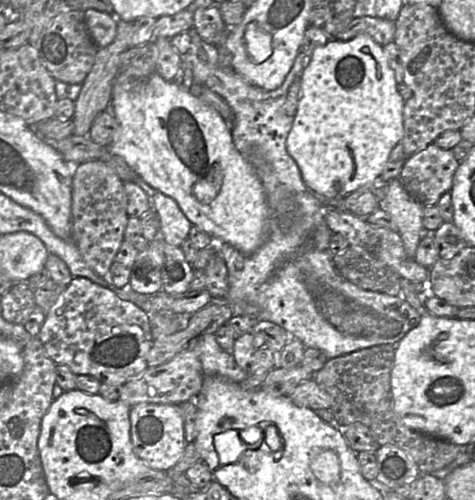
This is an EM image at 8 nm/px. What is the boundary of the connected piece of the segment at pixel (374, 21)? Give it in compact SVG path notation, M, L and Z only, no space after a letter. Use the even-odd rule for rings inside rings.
M362 16L354 17L344 30L340 31L334 38L339 41L349 41L360 34L367 34L381 46L394 40L396 32L396 21Z

